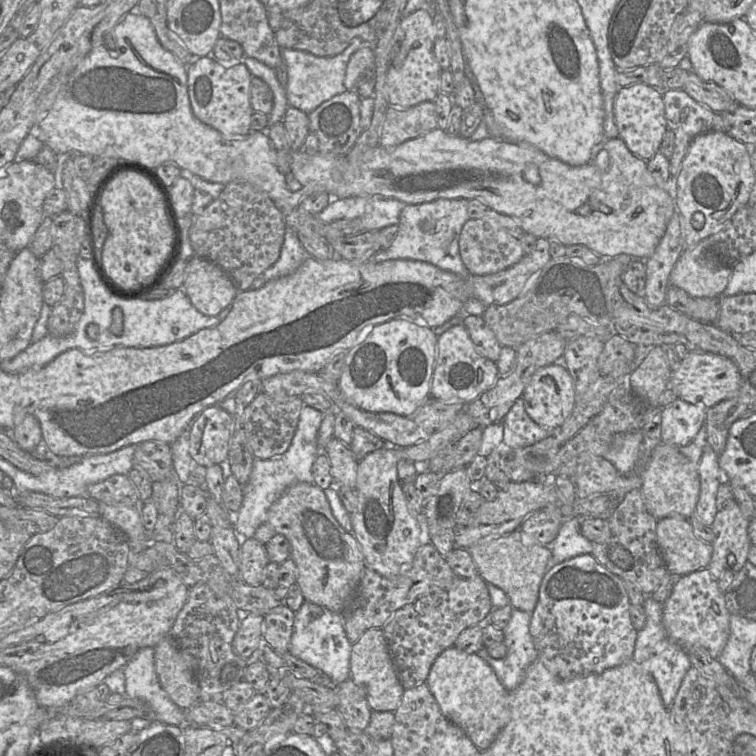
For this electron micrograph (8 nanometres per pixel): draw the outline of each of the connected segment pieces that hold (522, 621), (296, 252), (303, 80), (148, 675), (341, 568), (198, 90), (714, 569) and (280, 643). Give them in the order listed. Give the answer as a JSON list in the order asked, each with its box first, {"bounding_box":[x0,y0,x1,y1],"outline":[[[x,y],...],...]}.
[{"bounding_box":[476,609,538,691],"outline":[[[513,609],[506,627],[503,643],[507,654],[502,659],[492,658],[483,646],[476,654],[495,672],[497,678],[508,691],[514,691],[522,682],[529,666],[538,658],[537,650],[530,635],[531,614]]]},{"bounding_box":[250,226,311,289],"outline":[[[286,226],[278,259],[253,281],[250,289],[258,289],[273,279],[293,273],[308,257],[311,256],[303,248],[296,231]]]},{"bounding_box":[280,38,363,115],"outline":[[[354,38],[343,52],[332,57],[318,57],[301,50],[280,48],[282,60],[287,66],[288,82],[285,93],[289,106],[309,115],[323,102],[346,91],[344,80],[347,64],[351,55],[362,47],[363,43],[361,39]]]},{"bounding_box":[123,647,189,728],"outline":[[[144,647],[139,649],[129,662],[123,667],[125,675],[125,695],[129,698],[138,698],[146,701],[154,720],[183,728],[189,725],[185,720],[185,710],[178,707],[162,689],[154,665],[154,648]]]},{"bounding_box":[266,482,364,613],"outline":[[[307,482],[290,486],[270,506],[266,522],[290,543],[290,558],[297,568],[296,584],[304,600],[343,613],[358,587],[364,558],[353,533],[347,532],[333,516],[324,490]]]},{"bounding_box":[186,56,254,139],"outline":[[[207,56],[193,57],[186,67],[189,102],[195,117],[227,139],[245,138],[251,132],[251,115],[254,112],[250,101],[252,75],[249,69],[242,63],[232,65],[229,61],[217,61]]]},{"bounding_box":[706,499,751,580],"outline":[[[733,499],[724,509],[717,511],[711,525],[714,533],[711,543],[713,552],[706,567],[714,579],[718,580],[726,570],[736,574],[747,561],[751,546],[749,523],[750,519],[743,515]]]},{"bounding_box":[262,603,294,655],"outline":[[[280,603],[263,616],[262,639],[278,655],[288,652],[293,632],[294,613]]]}]

